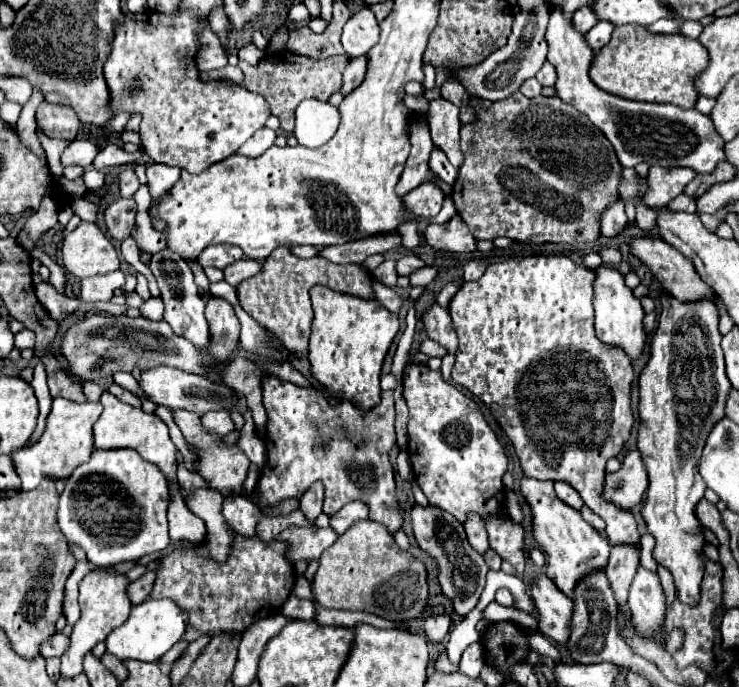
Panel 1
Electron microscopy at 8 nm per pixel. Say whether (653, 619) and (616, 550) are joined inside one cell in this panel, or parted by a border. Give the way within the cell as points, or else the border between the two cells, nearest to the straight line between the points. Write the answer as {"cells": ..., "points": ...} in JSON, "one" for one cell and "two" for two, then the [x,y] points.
{"cells":"two","points":[[627,613],[626,606],[628,592],[631,583],[633,582],[636,570],[640,566]]}

